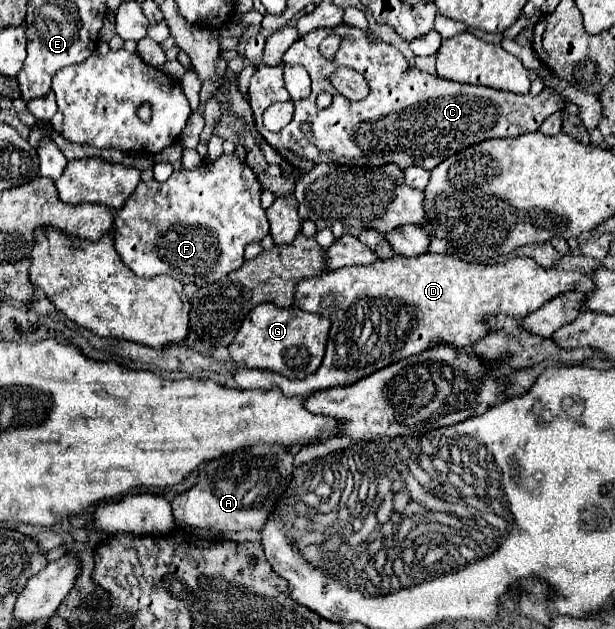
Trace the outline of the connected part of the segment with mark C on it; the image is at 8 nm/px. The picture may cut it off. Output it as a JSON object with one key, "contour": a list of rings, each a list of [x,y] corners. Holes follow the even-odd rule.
{"contour":[[[339,24],[335,28],[317,28],[301,36],[285,52],[283,64],[259,66],[249,84],[249,104],[255,114],[257,132],[299,172],[309,172],[319,162],[349,166],[357,162],[369,166],[383,166],[391,162],[397,164],[401,170],[409,166],[433,170],[437,164],[441,164],[451,154],[463,150],[465,146],[483,142],[487,138],[507,138],[535,132],[545,118],[549,118],[553,112],[563,110],[565,102],[567,100],[563,100],[557,92],[547,88],[543,88],[539,96],[521,96],[487,86],[443,80],[411,66],[407,58],[385,40],[369,38],[365,30],[347,24]],[[331,34],[341,36],[341,46],[333,60],[323,58],[323,54],[319,52],[319,44]],[[285,64],[301,64],[307,68],[311,76],[311,94],[295,102],[293,120],[283,130],[269,132],[263,126],[265,108],[275,102],[291,100],[283,82]],[[339,66],[349,66],[365,76],[371,88],[367,98],[351,102],[331,88],[329,76]],[[321,92],[333,94],[333,102],[325,110],[319,110],[315,106],[315,98]],[[301,122],[311,124],[311,134],[305,134],[301,130]],[[307,144],[315,146],[315,150],[319,152],[317,158],[307,160]]]}

